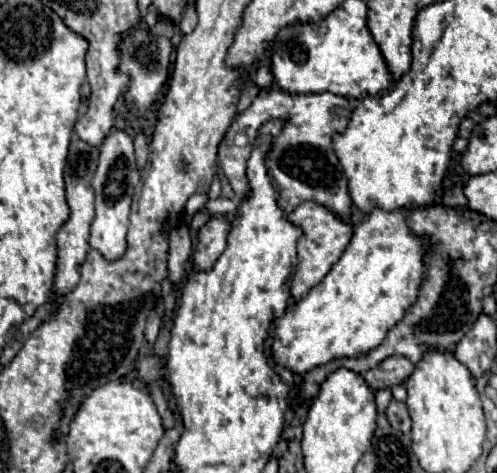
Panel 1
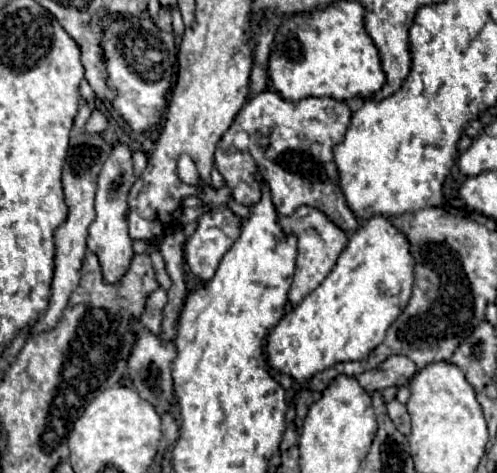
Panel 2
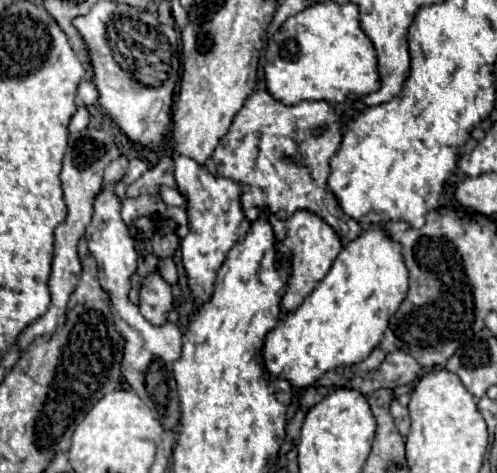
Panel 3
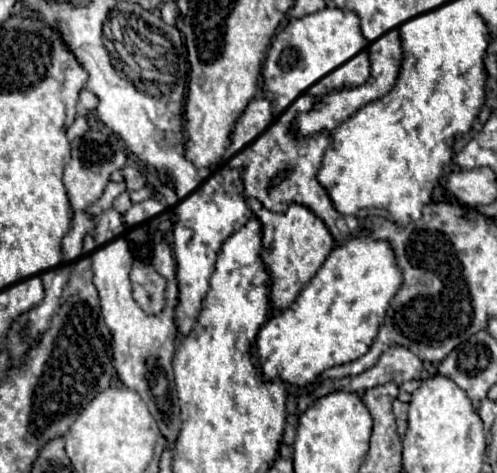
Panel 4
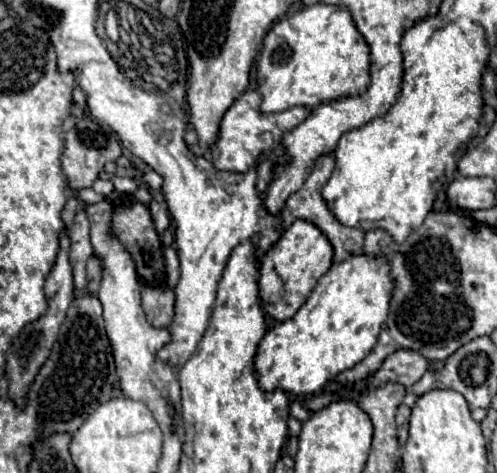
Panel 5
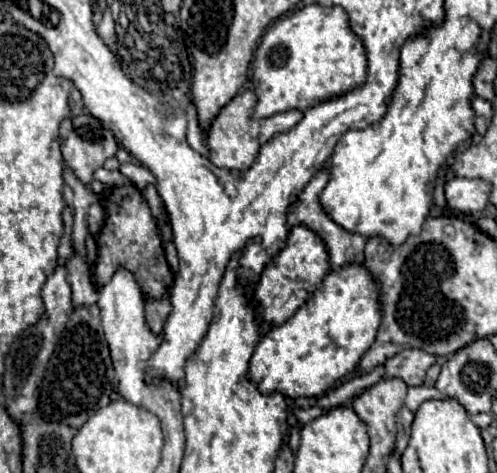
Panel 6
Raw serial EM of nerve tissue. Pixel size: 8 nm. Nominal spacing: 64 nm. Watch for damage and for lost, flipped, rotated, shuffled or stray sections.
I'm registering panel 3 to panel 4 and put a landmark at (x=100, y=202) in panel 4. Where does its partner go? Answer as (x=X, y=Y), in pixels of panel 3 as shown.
(x=95, y=193)

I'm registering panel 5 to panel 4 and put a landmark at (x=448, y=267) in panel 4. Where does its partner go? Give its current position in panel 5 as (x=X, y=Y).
(x=450, y=271)

